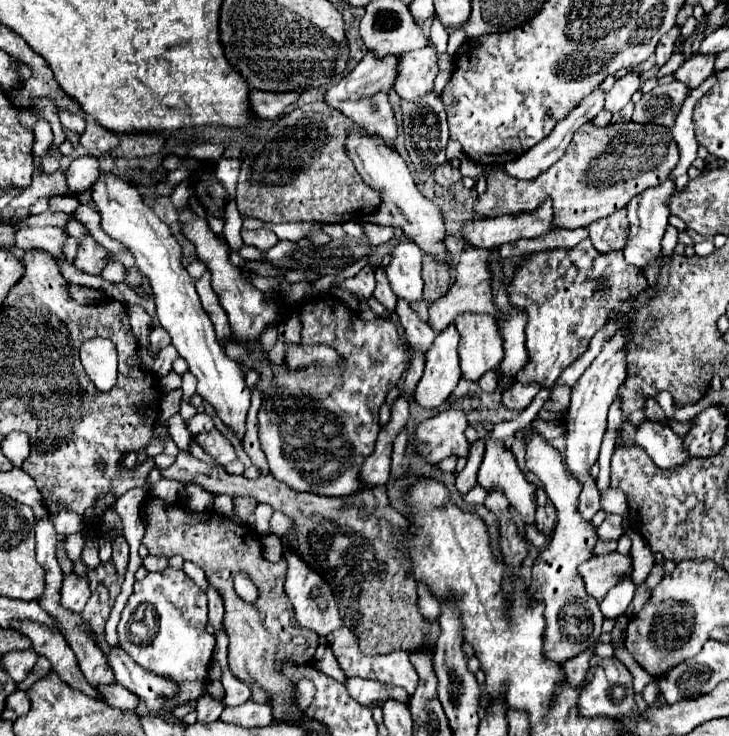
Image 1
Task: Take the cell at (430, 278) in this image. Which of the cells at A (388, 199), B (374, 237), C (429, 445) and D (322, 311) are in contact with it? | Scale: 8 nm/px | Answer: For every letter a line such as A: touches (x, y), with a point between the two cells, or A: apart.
A: touches (435, 261)
B: apart
C: apart
D: apart

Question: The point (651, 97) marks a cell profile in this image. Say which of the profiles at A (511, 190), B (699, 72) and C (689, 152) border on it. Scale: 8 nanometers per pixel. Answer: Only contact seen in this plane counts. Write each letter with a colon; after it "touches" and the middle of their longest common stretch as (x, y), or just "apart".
A: touches (651, 123)
B: touches (683, 83)
C: touches (680, 109)

